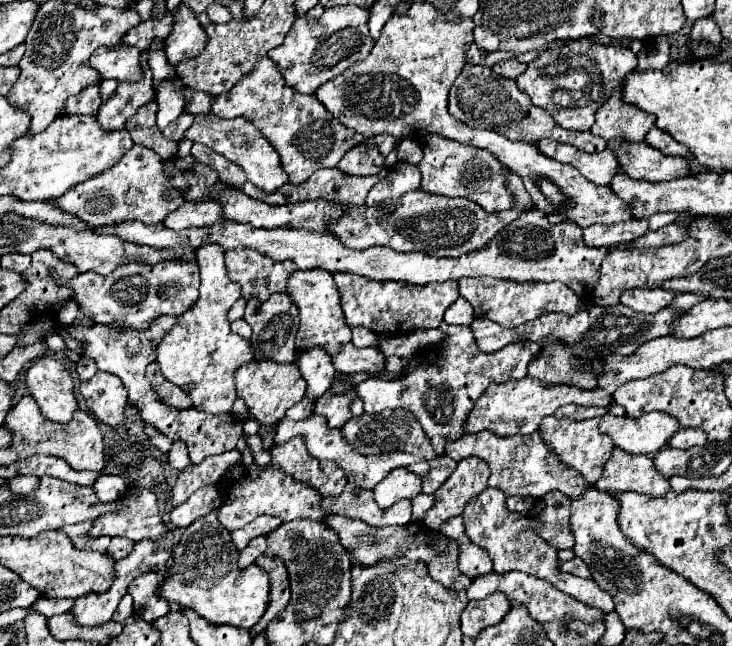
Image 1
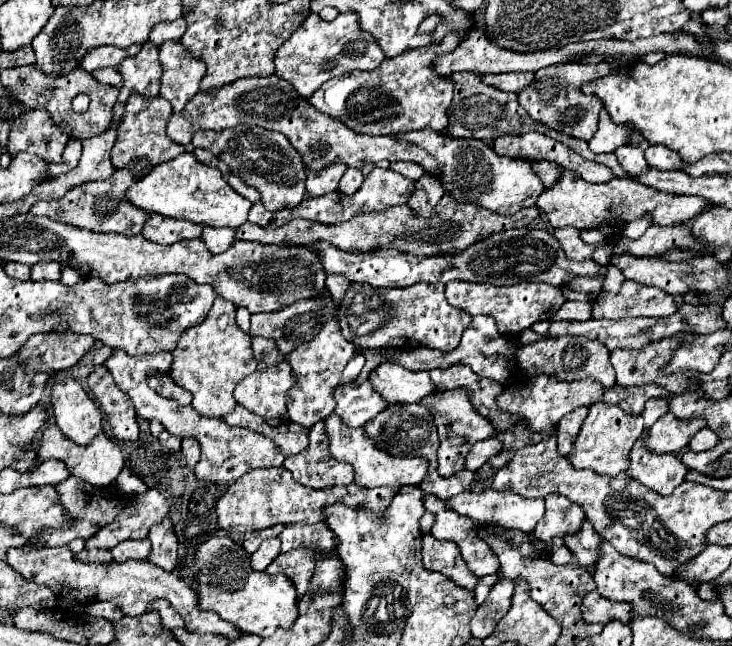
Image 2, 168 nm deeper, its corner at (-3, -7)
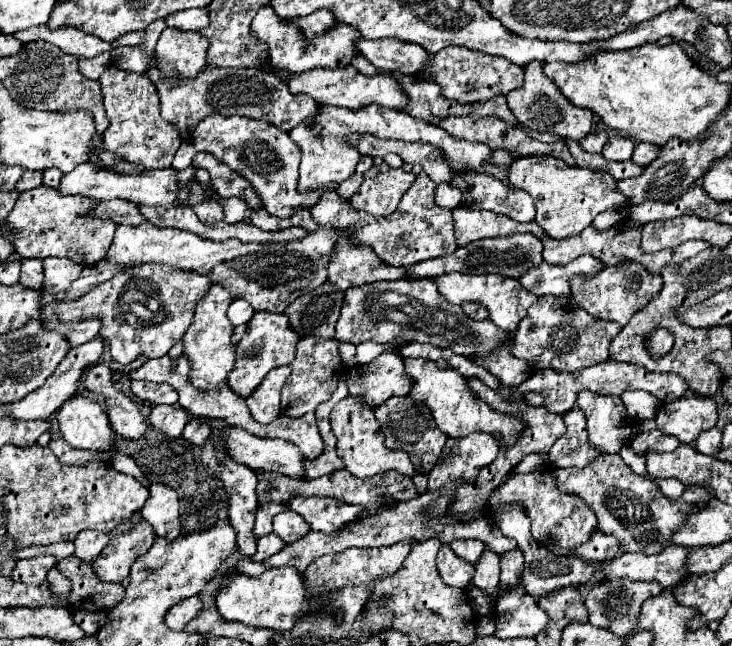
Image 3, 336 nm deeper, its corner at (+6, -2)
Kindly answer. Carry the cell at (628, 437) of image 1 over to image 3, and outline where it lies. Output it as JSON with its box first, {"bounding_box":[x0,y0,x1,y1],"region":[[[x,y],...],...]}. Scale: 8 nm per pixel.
{"bounding_box":[656,395,716,443],"region":[[[696,395],[680,397],[664,403],[656,415],[656,427],[664,435],[676,437],[680,443],[692,443],[700,431],[716,425],[716,401]]]}

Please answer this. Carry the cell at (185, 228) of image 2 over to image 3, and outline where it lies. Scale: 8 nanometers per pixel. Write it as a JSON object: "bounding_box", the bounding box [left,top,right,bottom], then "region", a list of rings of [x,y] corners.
{"bounding_box":[92,199,144,227],"region":[[[120,199],[102,201],[96,209],[92,209],[92,215],[102,217],[102,219],[112,219],[122,225],[132,225],[132,227],[138,227],[144,223],[144,217],[142,217],[138,205],[128,203],[128,201],[120,201]]]}

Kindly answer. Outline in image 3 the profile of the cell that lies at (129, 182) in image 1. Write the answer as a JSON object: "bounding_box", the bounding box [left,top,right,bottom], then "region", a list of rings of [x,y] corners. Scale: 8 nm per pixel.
{"bounding_box":[6,187,116,265],"region":[[[36,187],[32,191],[22,191],[16,199],[12,213],[6,217],[8,225],[20,231],[14,247],[20,257],[68,257],[80,265],[92,265],[104,257],[110,239],[116,231],[116,223],[102,221],[90,215],[90,209],[100,201],[80,195],[60,195],[52,187]]]}

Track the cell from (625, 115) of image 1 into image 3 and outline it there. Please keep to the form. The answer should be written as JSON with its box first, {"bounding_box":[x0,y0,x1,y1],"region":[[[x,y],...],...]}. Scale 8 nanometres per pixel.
{"bounding_box":[580,131,608,153],"region":[[[596,131],[596,133],[588,133],[588,135],[580,141],[580,145],[582,145],[582,149],[588,151],[588,153],[600,153],[606,141],[608,141],[608,133],[606,133],[606,131]]]}

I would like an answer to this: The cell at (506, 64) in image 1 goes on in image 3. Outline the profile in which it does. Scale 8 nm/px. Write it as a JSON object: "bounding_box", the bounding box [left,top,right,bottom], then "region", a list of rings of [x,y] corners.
{"bounding_box":[416,47,522,103],"region":[[[444,47],[436,55],[432,55],[432,65],[424,69],[424,73],[416,75],[424,81],[436,81],[442,87],[444,97],[468,103],[468,101],[486,101],[496,95],[506,95],[512,89],[522,85],[522,67],[512,65],[512,61],[496,55],[488,55],[482,51],[472,51],[468,47]]]}

